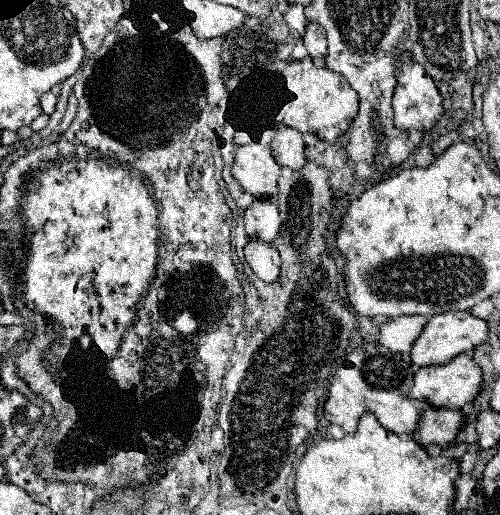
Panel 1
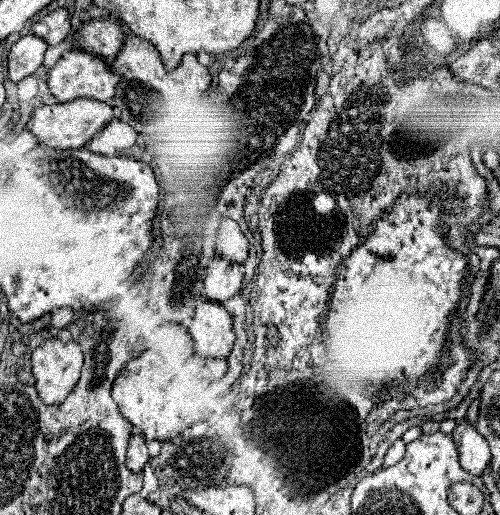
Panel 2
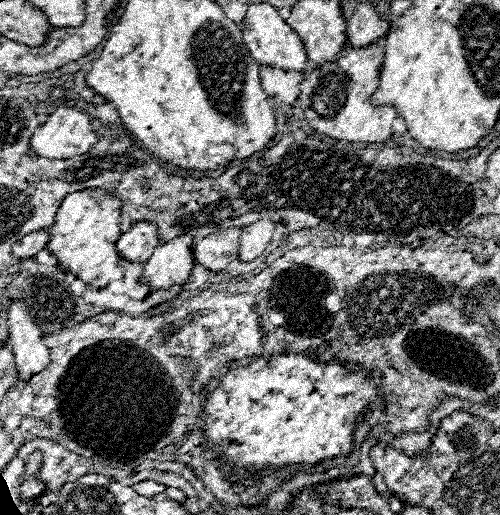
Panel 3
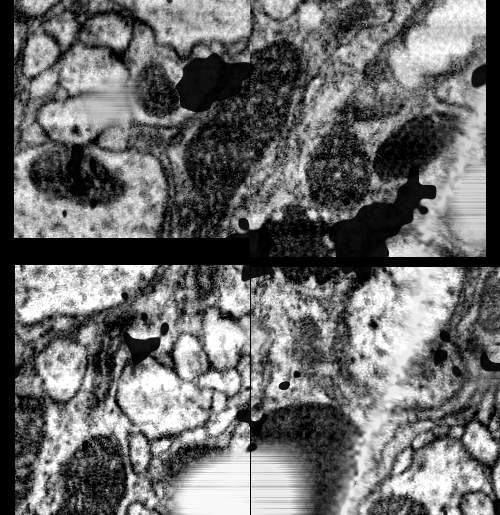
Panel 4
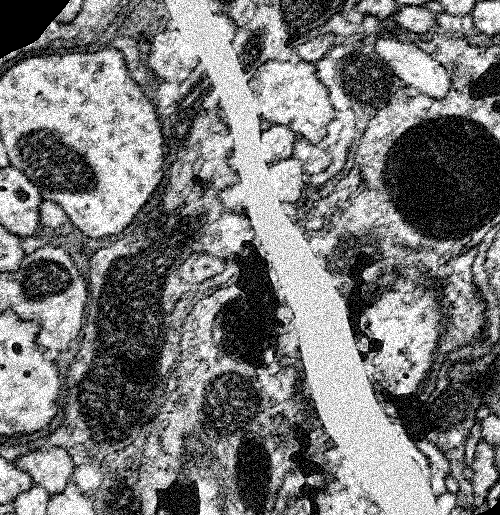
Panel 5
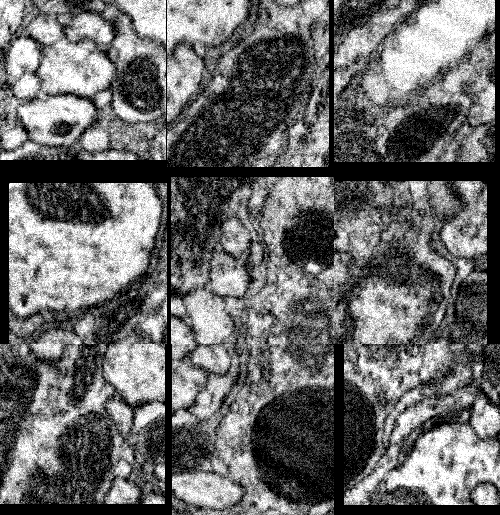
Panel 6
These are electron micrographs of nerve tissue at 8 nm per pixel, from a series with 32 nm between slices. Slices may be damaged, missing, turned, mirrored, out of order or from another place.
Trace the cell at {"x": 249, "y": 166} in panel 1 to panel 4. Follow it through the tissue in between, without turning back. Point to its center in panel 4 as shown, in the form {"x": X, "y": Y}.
{"x": 224, "y": 342}

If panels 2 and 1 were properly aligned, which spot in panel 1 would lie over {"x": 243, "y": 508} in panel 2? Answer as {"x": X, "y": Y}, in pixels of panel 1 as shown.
{"x": 201, "y": 19}

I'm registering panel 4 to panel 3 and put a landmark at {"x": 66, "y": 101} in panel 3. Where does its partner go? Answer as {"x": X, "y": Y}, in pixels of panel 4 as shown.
{"x": 34, "y": 355}

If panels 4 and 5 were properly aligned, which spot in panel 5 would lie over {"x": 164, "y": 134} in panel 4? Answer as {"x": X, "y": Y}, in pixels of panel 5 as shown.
{"x": 84, "y": 260}

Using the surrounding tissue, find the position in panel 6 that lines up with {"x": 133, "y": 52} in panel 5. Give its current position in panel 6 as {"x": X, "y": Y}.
{"x": 31, "y": 328}

